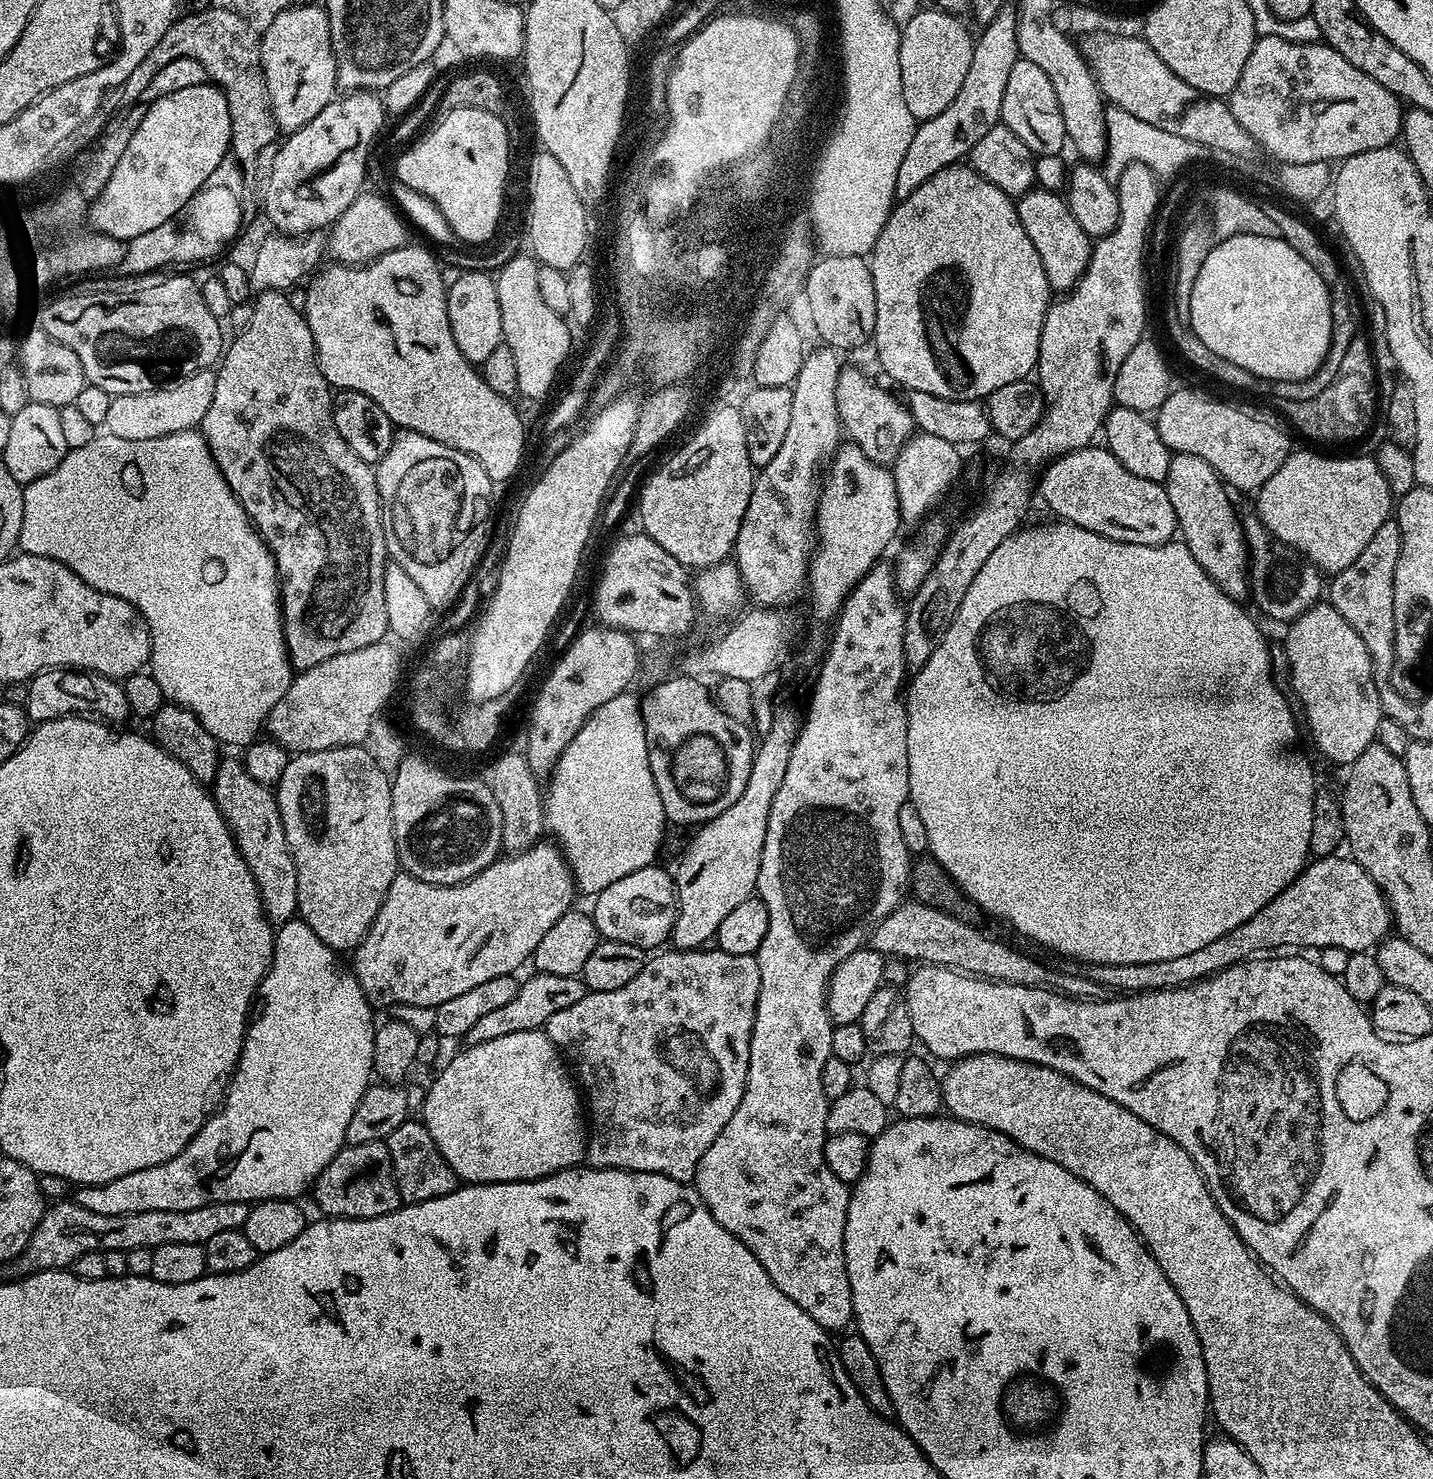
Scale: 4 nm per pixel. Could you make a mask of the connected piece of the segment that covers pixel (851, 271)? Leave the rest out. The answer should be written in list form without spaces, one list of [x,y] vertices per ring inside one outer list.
[[[830,256],[817,259],[802,291],[808,299],[808,316],[827,347],[860,348],[876,335],[876,295],[871,263],[863,256]]]

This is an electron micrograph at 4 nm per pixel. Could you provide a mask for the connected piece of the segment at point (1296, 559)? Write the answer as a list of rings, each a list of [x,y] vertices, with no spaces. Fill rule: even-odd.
[[[1259,518],[1251,519],[1243,521],[1244,539],[1248,541],[1250,600],[1272,620],[1296,620],[1302,614],[1306,614],[1306,610],[1321,603],[1322,593],[1326,588],[1325,577],[1316,565],[1304,559],[1300,553],[1273,538],[1264,529],[1264,524]]]

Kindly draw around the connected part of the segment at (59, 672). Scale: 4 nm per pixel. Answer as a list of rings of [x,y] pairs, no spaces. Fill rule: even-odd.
[[[48,668],[27,681],[28,697],[23,707],[32,722],[56,720],[60,716],[87,716],[104,722],[129,719],[130,713],[123,683],[109,676],[97,676],[95,672]]]

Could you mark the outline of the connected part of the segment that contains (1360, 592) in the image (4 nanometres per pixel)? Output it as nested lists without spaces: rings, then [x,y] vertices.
[[[1389,518],[1378,526],[1374,538],[1366,545],[1366,550],[1346,566],[1346,570],[1335,573],[1331,577],[1326,596],[1334,610],[1348,616],[1346,622],[1354,626],[1354,630],[1366,642],[1366,650],[1370,650],[1373,669],[1392,668],[1398,663],[1396,655],[1397,616],[1394,614],[1394,566],[1402,546],[1402,534],[1398,530],[1395,518]]]

